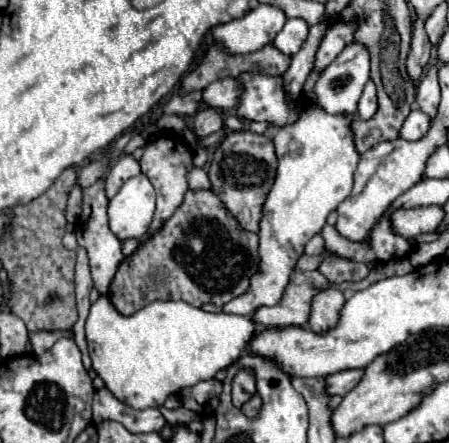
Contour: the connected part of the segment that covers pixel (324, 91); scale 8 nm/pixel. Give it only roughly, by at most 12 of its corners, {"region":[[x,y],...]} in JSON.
{"region":[[348,44],[314,84],[314,104],[354,116],[370,56]]}

